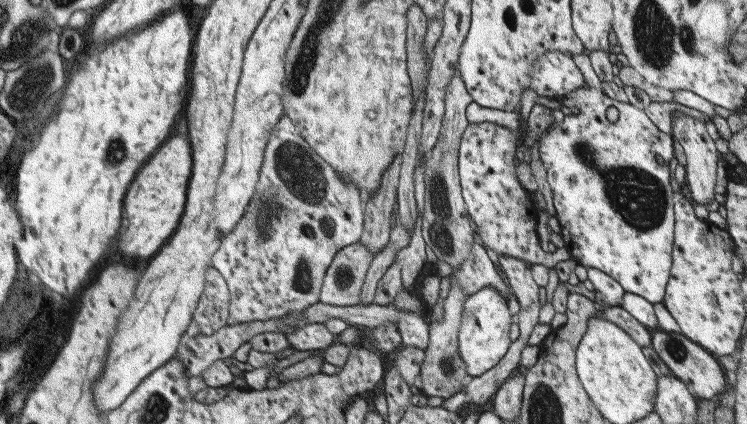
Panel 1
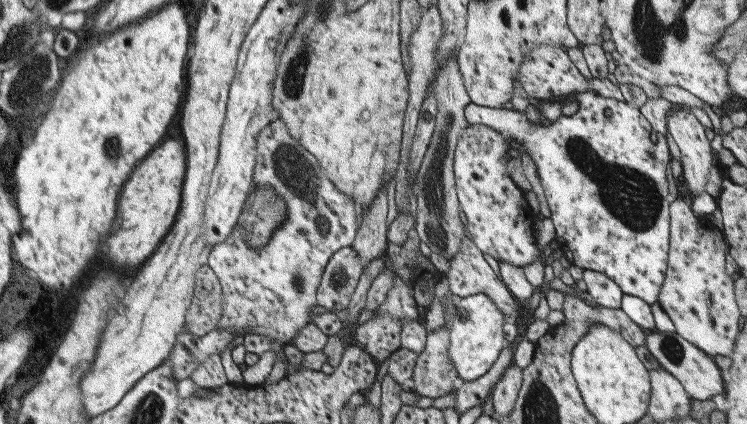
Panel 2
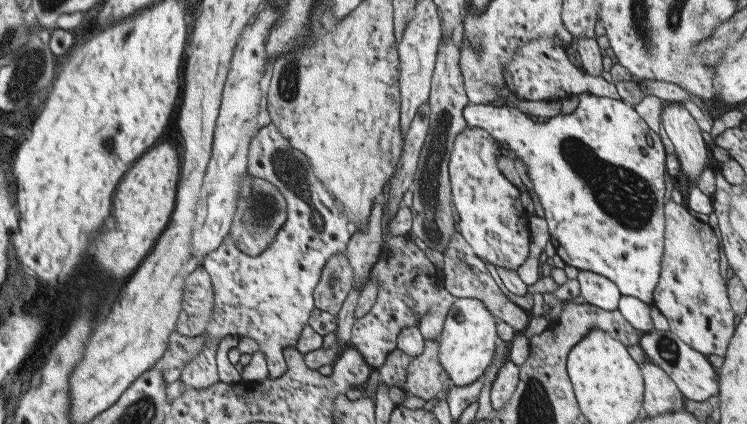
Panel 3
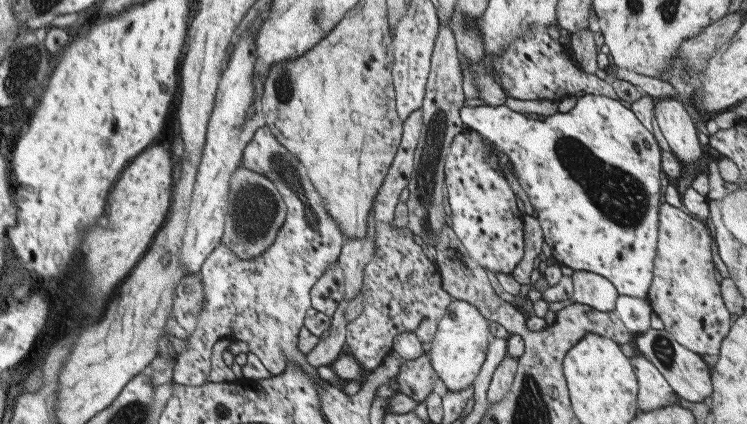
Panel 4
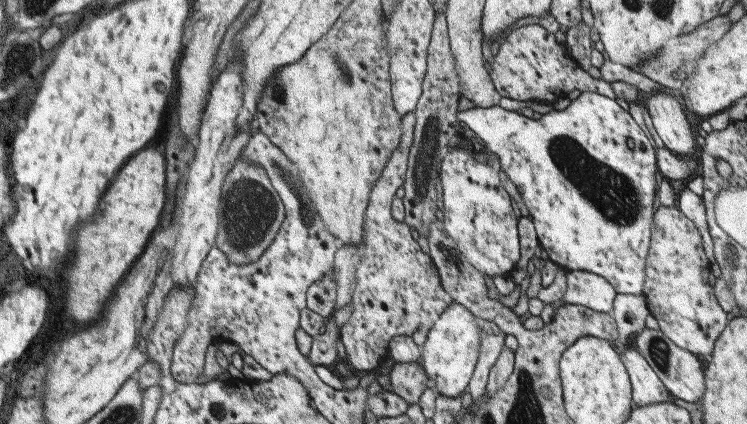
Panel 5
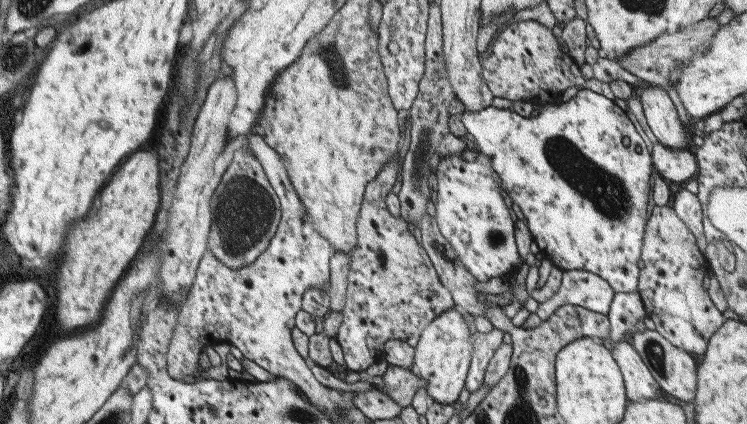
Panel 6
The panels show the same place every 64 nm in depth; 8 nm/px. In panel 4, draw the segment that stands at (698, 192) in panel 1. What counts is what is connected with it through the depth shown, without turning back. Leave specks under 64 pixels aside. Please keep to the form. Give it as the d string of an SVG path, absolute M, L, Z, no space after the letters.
M655 98L653 102L653 116L659 126L665 144L669 144L671 152L685 164L695 164L703 158L705 148L697 140L697 128L693 118L683 110L679 102L673 98Z

